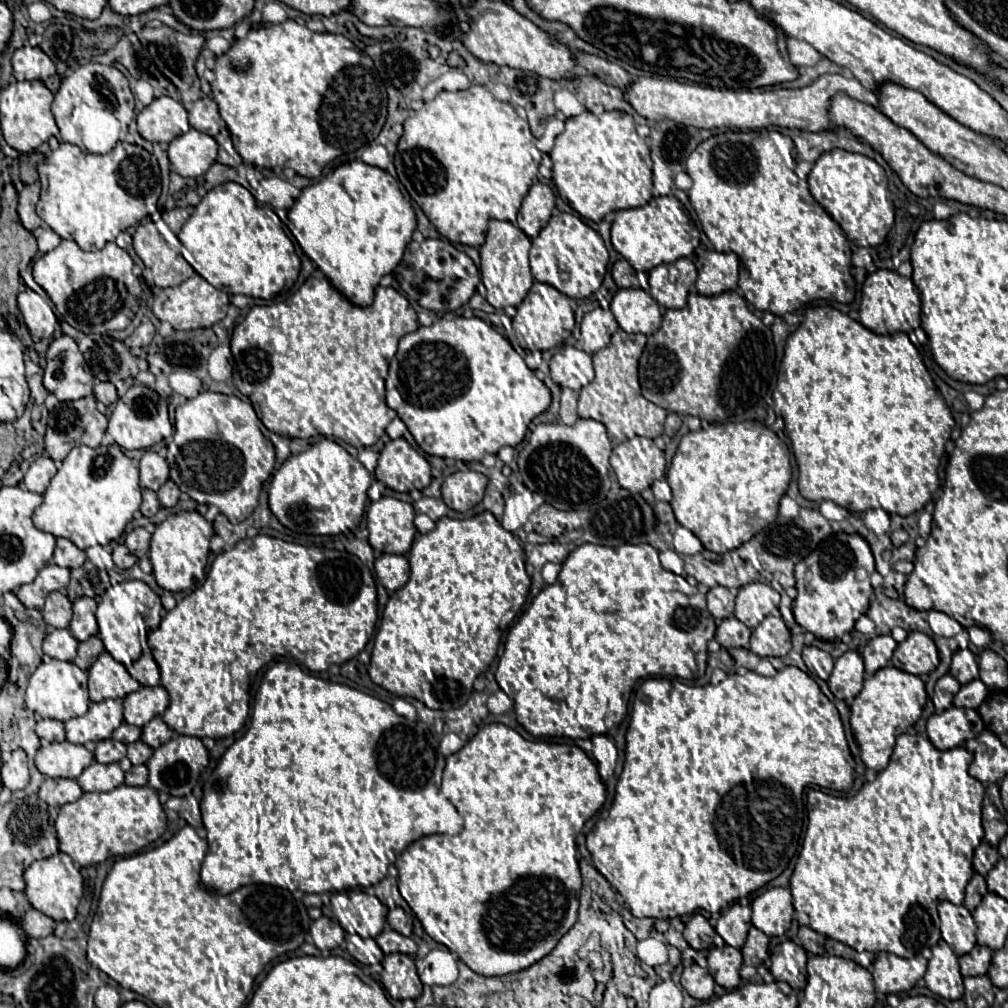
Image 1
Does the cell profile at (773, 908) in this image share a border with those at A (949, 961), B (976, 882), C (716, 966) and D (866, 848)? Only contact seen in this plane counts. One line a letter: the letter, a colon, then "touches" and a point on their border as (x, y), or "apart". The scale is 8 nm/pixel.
A: apart
B: apart
C: apart
D: touches (791, 899)

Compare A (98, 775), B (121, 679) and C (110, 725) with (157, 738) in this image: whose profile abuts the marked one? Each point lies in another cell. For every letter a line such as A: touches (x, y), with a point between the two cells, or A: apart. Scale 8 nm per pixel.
A: apart
B: apart
C: apart

